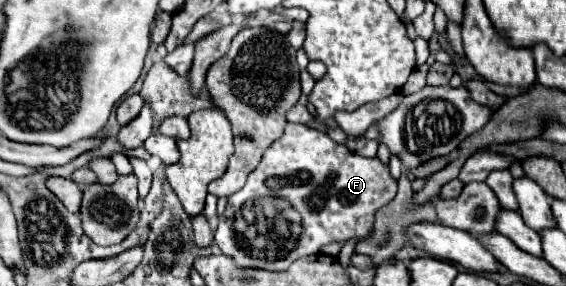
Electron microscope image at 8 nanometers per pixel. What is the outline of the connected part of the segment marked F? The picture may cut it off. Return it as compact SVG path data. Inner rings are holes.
M287 124L285 134L265 150L261 164L249 174L247 184L229 196L231 214L219 216L215 230L215 242L225 256L231 256L241 268L259 270L285 270L301 256L317 254L321 246L329 242L345 242L353 236L365 236L375 222L375 212L389 204L397 194L397 182L391 178L389 168L377 158L363 158L349 152L347 146L333 142L325 132L307 128L303 124ZM263 196L285 198L301 214L301 236L295 242L295 250L279 250L277 254L265 254L243 250L233 228L235 214L247 200Z

